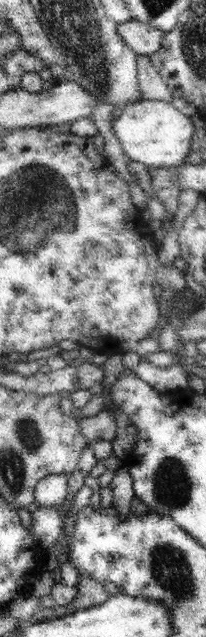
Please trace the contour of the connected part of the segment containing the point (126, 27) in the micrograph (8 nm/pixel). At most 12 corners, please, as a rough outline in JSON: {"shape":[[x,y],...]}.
{"shape":[[134,18],[119,24],[122,41],[136,56],[160,48],[162,29]]}

